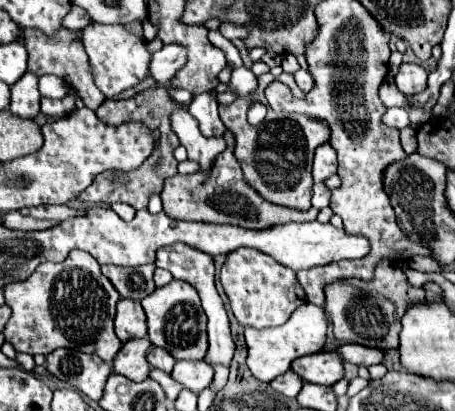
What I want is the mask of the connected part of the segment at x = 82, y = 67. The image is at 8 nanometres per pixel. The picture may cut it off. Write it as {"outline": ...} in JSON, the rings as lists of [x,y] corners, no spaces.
{"outline":[[[23,29],[23,37],[25,37],[25,47],[29,51],[29,71],[33,75],[45,75],[45,73],[51,73],[51,75],[57,75],[61,77],[63,81],[67,81],[67,85],[75,91],[79,91],[81,99],[85,101],[85,107],[89,109],[97,109],[103,101],[105,101],[105,95],[99,91],[99,87],[95,85],[95,79],[93,79],[93,69],[89,65],[89,59],[87,59],[87,53],[83,49],[83,45],[75,39],[73,33],[69,31],[59,31],[59,35],[55,37],[47,37],[43,35],[41,31],[35,31],[35,29]]]}

